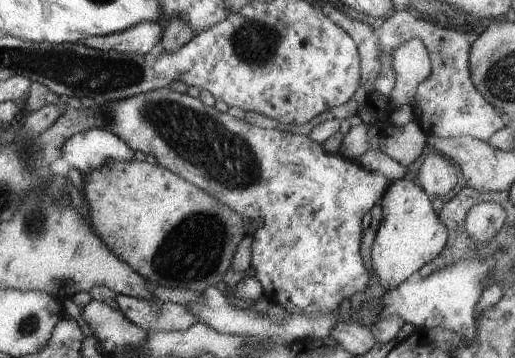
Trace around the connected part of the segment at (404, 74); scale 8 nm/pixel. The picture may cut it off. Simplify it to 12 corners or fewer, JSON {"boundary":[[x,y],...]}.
{"boundary":[[413,38],[394,49],[394,107],[413,105],[432,73],[427,46]]}

